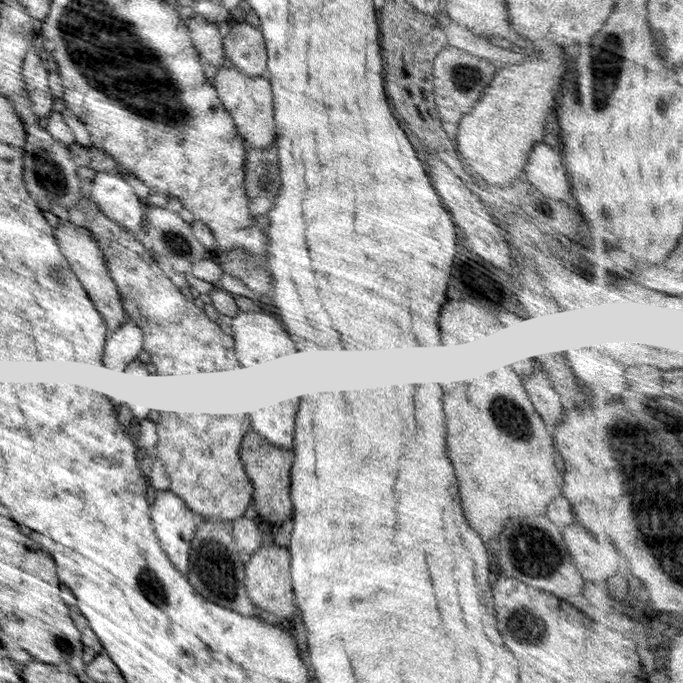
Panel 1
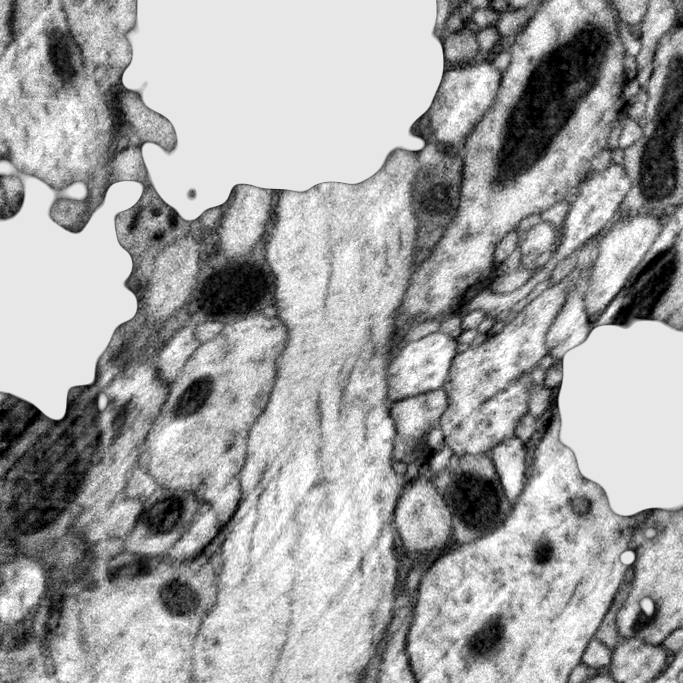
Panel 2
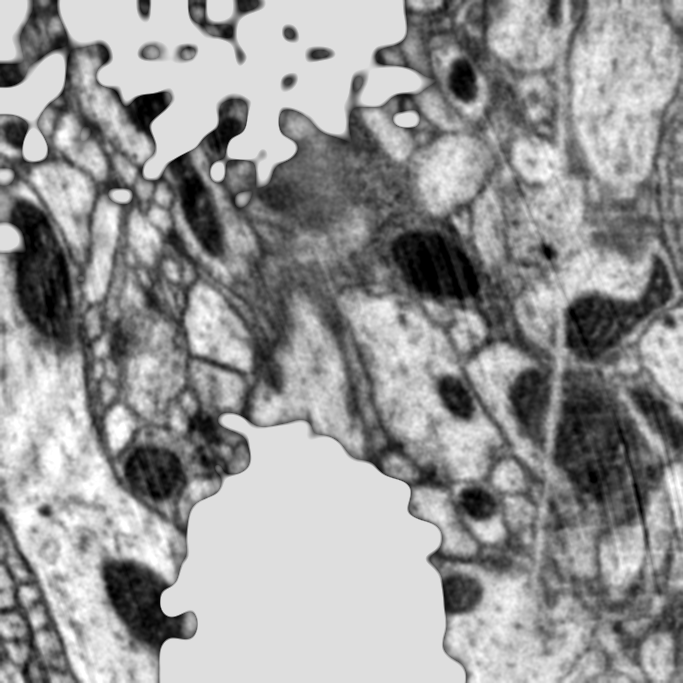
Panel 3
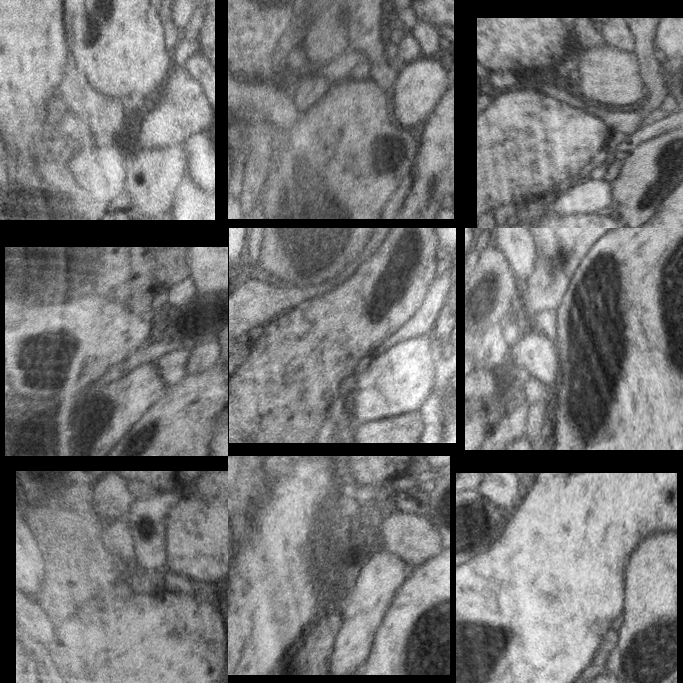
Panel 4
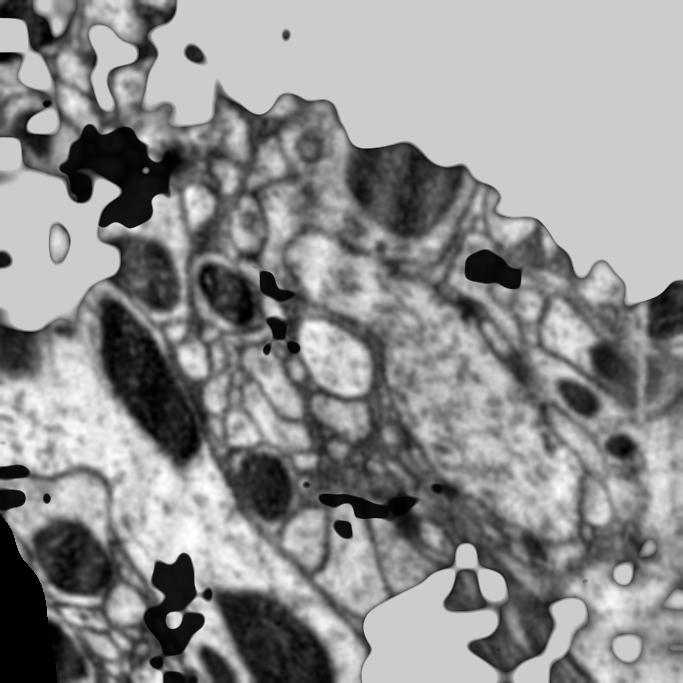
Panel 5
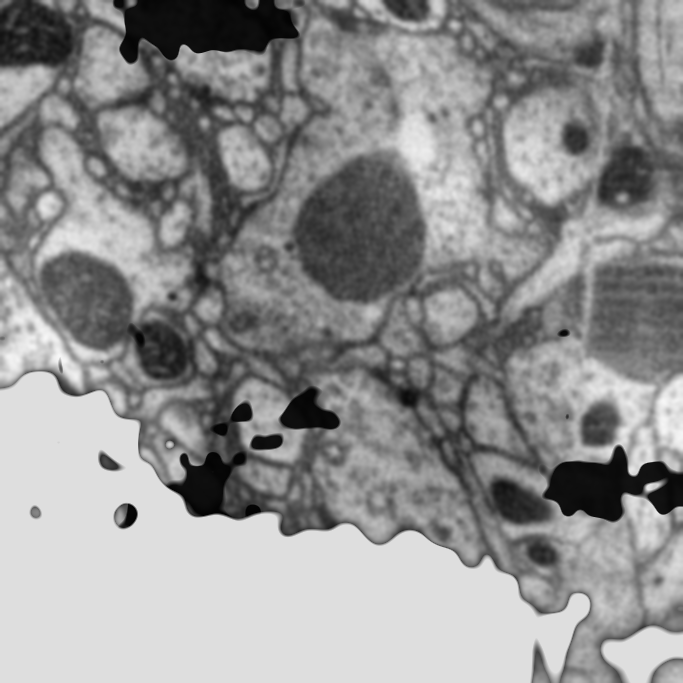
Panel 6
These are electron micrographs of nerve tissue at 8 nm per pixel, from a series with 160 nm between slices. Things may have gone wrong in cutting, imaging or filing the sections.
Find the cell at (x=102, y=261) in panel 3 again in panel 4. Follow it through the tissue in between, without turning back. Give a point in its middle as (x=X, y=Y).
(x=514, y=239)

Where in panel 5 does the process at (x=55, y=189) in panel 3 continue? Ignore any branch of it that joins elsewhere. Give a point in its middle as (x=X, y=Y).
(x=137, y=232)

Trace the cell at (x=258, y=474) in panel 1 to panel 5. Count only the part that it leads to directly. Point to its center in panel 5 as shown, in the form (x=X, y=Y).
(x=351, y=421)

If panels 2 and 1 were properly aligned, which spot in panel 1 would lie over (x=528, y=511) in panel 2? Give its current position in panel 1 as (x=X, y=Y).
(x=162, y=555)

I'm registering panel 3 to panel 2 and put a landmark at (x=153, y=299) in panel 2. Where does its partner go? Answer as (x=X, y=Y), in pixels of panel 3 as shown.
(x=511, y=287)

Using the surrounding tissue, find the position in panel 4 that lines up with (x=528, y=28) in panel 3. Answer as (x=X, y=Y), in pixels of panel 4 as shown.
(x=112, y=35)

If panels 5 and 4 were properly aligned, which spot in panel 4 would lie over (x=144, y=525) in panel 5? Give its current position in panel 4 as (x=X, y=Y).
(x=590, y=590)

